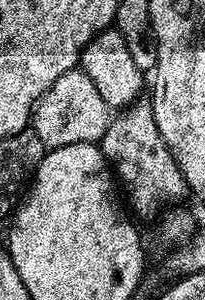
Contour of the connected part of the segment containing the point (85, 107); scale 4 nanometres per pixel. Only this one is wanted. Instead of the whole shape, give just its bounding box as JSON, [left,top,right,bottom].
[32,67,112,150]

